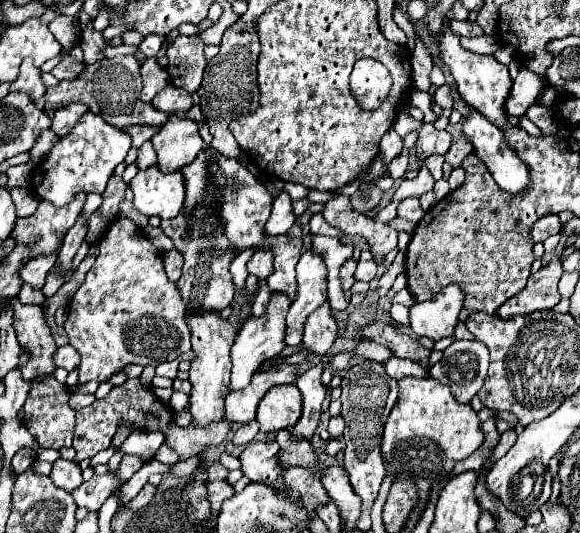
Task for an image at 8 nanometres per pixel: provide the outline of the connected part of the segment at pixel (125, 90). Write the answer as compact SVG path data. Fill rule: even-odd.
M115 56L111 60L99 60L91 66L85 66L81 70L81 74L73 80L61 80L57 86L47 88L45 96L43 96L43 110L47 114L53 114L55 110L73 104L73 102L81 102L85 104L91 112L99 114L101 118L105 118L111 126L115 128L127 128L133 124L149 124L149 126L161 126L167 122L169 114L163 114L159 110L155 110L153 104L147 104L139 98L141 92L141 76L139 76L139 68L141 62L135 56Z

